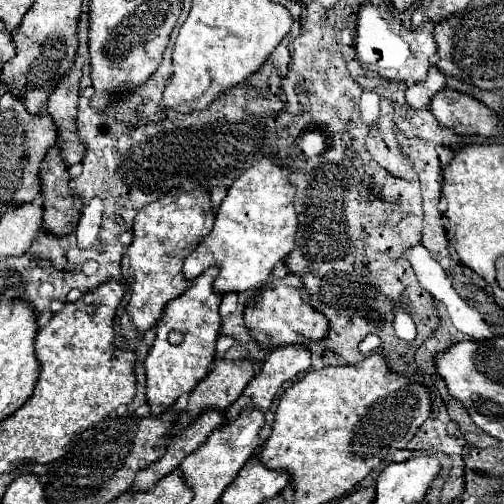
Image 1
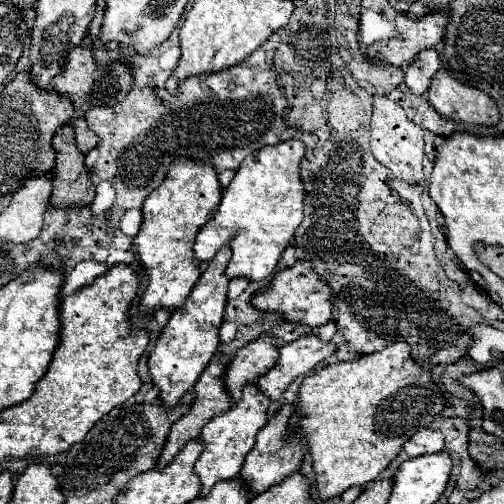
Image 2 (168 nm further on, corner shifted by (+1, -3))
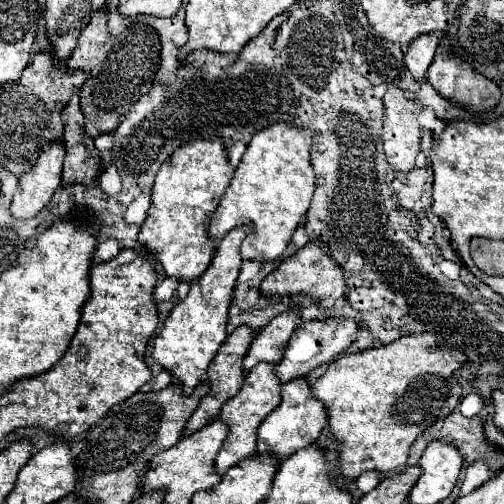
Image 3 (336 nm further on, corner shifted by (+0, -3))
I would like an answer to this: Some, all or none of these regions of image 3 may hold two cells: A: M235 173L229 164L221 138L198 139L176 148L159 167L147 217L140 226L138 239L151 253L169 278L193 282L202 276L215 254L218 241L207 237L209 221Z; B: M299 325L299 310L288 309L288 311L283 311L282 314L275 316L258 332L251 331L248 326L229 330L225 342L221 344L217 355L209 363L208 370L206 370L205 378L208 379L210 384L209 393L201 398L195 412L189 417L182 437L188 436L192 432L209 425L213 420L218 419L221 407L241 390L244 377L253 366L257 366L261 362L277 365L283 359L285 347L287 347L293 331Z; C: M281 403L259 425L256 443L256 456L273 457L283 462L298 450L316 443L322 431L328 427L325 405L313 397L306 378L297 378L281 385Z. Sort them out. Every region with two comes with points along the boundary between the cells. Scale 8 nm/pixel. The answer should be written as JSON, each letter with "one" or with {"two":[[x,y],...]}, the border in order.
{"A":"one","B":{"two":[[255,332],[242,360],[242,372],[245,375]]},"C":"one"}

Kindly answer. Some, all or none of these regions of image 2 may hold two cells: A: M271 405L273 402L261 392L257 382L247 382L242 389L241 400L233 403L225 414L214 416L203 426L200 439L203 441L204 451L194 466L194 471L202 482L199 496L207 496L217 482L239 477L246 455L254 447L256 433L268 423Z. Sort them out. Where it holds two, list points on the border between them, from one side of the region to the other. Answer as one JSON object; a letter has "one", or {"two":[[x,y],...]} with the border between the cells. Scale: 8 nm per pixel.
{"A":"one"}

